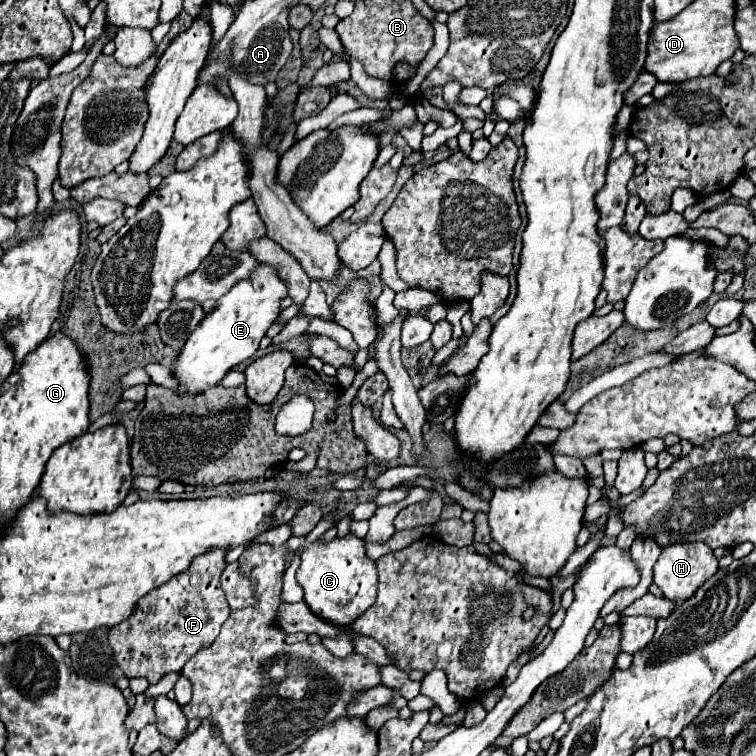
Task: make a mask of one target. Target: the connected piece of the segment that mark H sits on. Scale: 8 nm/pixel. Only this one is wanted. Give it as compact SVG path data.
M687 542L687 544L673 544L671 548L663 548L659 560L655 562L655 578L653 582L661 588L663 596L669 600L683 602L695 594L695 590L711 578L719 570L717 558L713 556L713 550L707 548L703 542Z

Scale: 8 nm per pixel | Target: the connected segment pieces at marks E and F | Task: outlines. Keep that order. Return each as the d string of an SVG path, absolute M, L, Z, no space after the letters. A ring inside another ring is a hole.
M261 264L247 280L235 284L223 298L217 300L215 310L191 332L179 356L169 364L173 378L177 380L179 396L197 396L207 388L213 388L221 378L237 364L251 358L265 332L281 312L279 302L287 296L285 284L279 280L277 270L269 264Z
M205 552L197 556L187 572L173 576L163 588L149 592L131 620L123 620L109 630L109 644L127 678L143 676L155 684L167 672L181 672L191 656L203 646L213 644L231 610L219 582L223 568L225 552Z

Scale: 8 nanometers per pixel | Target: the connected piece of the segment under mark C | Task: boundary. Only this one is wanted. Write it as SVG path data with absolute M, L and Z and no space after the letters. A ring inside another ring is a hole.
M355 534L333 538L331 542L311 542L303 554L297 570L297 582L305 590L307 606L325 620L349 626L361 616L377 598L377 566L367 558L365 540Z

